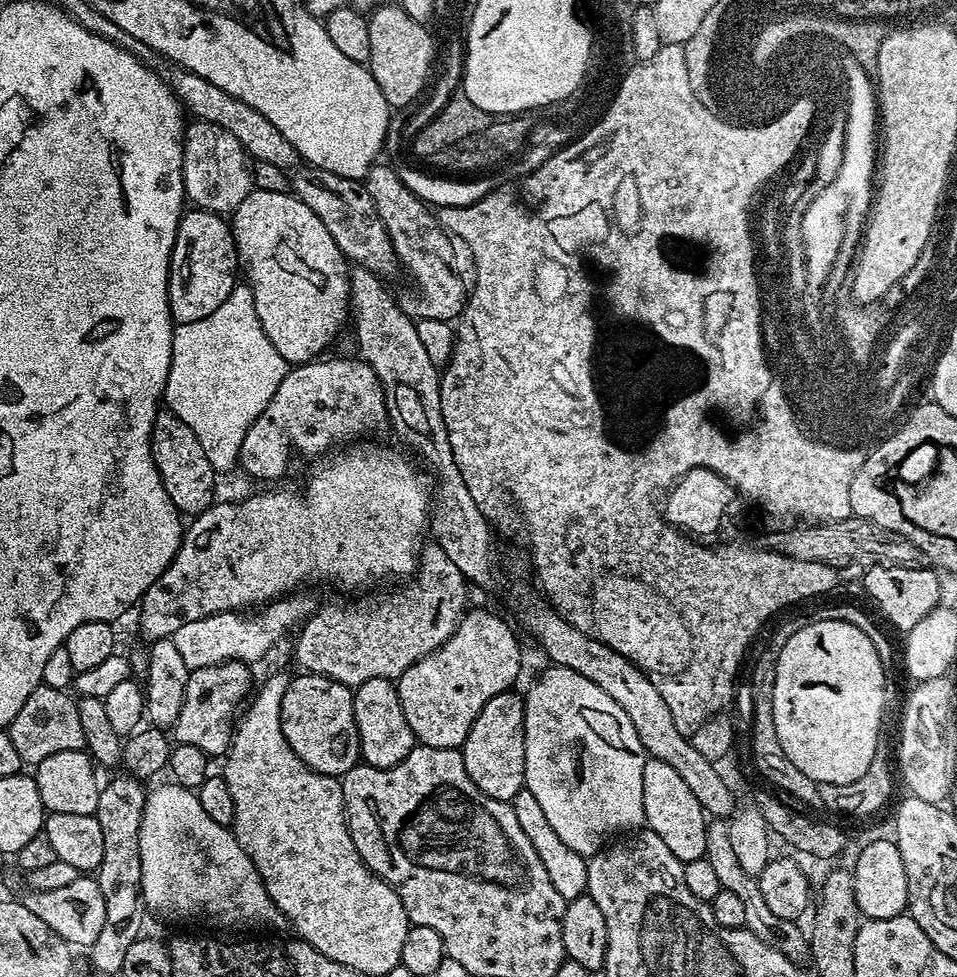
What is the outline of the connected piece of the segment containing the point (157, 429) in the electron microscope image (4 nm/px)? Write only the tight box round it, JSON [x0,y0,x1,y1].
[152,410,218,518]

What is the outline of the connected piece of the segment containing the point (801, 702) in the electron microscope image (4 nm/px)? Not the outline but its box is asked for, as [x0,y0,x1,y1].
[774,618,884,785]

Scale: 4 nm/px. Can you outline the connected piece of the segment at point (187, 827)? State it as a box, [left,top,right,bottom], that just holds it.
[138,782,285,934]

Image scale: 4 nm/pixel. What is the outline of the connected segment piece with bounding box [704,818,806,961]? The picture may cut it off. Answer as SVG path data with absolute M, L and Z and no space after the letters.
M712 818L708 820L704 859L710 862L721 888L730 890L730 894L735 894L742 902L744 913L746 913L744 927L750 929L762 942L766 942L766 946L786 954L791 960L799 961L801 959L800 955L803 952L805 955L806 952L805 929L803 932L799 928L801 925L797 921L778 918L778 914L772 913L770 906L766 906L766 902L762 899L759 879L746 874L746 870L742 870L742 866L738 863L738 858L730 843L730 830L728 829L727 819Z

